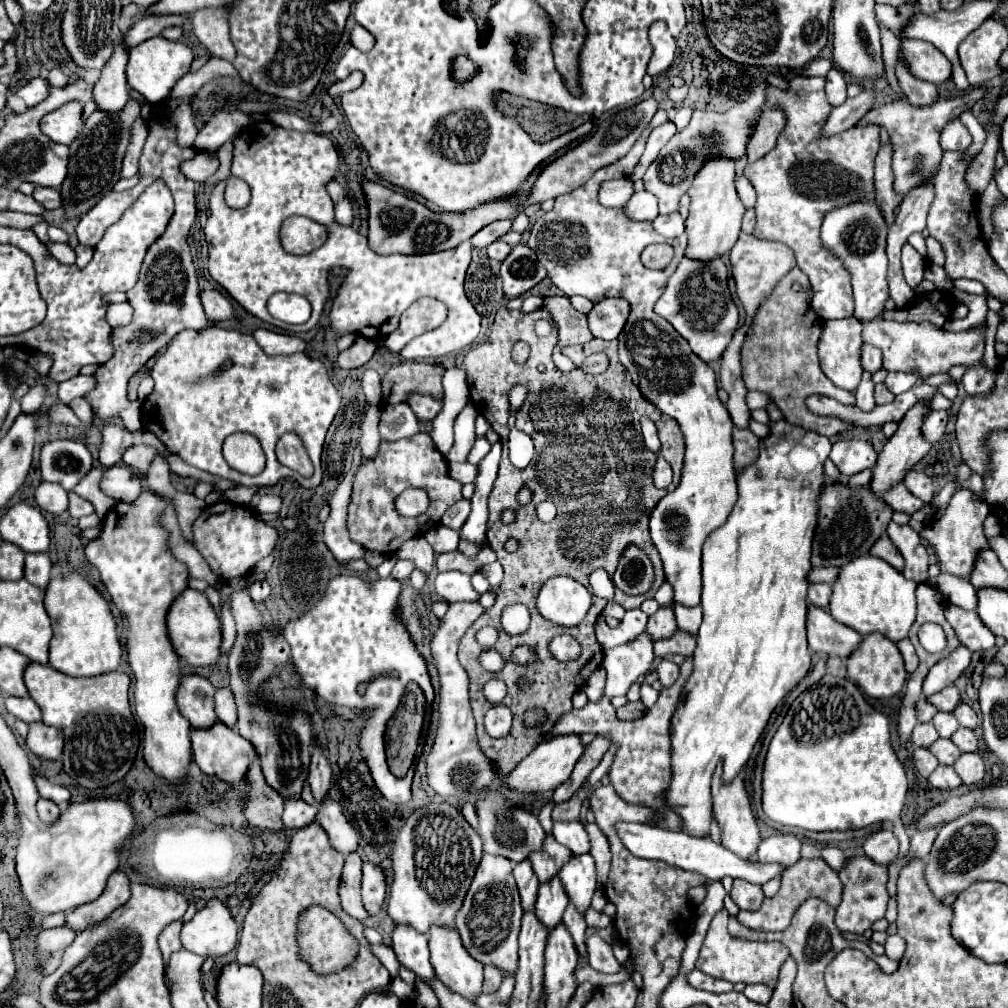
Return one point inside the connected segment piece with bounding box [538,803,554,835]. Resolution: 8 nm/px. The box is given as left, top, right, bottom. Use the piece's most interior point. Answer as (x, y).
(545, 820)

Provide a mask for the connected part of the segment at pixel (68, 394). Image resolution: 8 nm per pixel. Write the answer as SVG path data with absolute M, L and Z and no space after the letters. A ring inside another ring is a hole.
M76 375L68 381L62 381L58 387L58 397L62 403L70 403L76 397L86 395L86 391L90 391L94 387L94 377L84 377L84 375Z

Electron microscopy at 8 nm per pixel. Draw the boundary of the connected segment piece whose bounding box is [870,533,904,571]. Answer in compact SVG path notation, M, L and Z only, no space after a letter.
M886 533L876 541L876 545L872 545L870 555L884 559L886 563L890 563L890 565L892 565L894 569L898 569L898 571L904 569L904 559L902 559L900 551L894 547L894 543L890 541L890 537L888 537Z

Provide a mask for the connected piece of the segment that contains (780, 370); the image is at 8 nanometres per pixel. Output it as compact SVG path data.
M798 267L792 269L778 283L774 293L768 297L768 301L760 307L758 315L754 317L754 325L750 327L748 337L742 345L742 379L748 391L764 391L772 395L774 403L780 407L788 423L816 431L824 437L834 437L838 431L848 429L850 425L846 425L840 419L818 417L810 413L808 408L804 407L804 399L812 393L820 393L826 397L834 397L840 403L854 403L854 393L836 387L822 373L816 355L816 343L820 339L822 321L818 319L814 309L808 307L808 303L804 301L804 293L792 291L792 283L800 283L802 287L808 287L808 277Z

